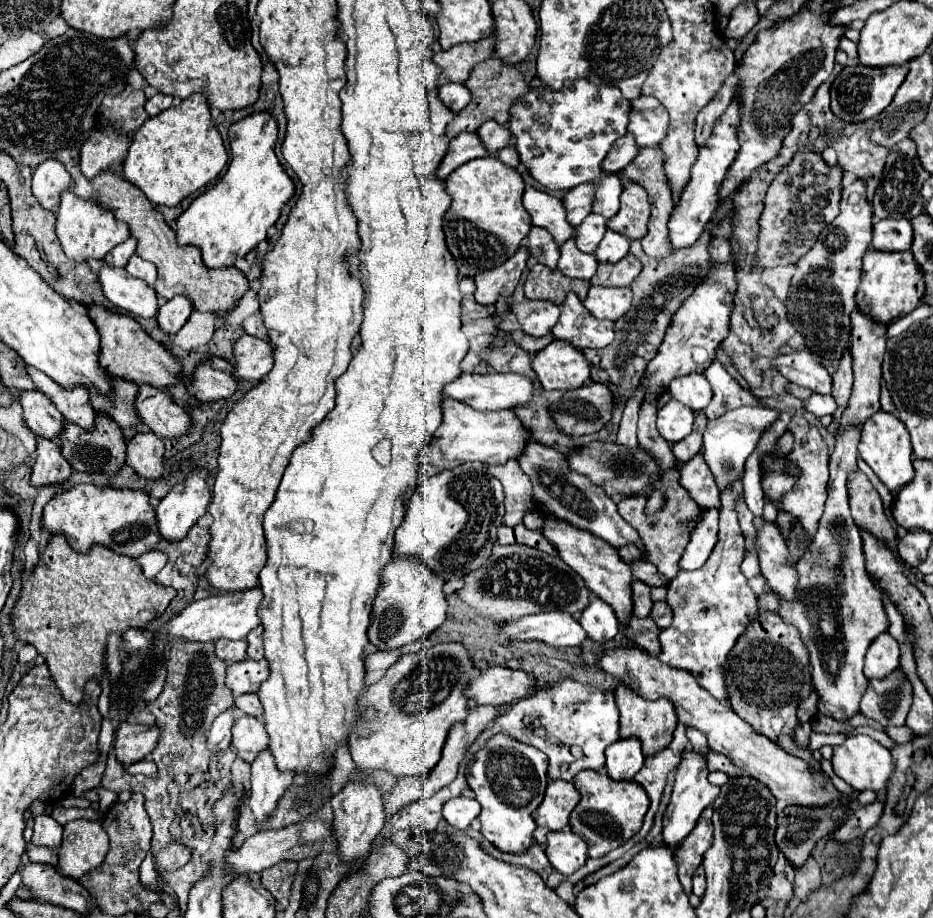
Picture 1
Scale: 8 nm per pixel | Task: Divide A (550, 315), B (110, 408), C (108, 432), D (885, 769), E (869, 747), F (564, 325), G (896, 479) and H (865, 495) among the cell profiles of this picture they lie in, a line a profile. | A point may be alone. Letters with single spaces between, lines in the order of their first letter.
A
B
C
D E
F
G
H

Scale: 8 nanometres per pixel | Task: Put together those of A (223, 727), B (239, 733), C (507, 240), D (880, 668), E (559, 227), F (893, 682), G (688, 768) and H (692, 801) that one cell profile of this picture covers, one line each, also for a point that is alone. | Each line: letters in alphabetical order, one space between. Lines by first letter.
A
B
C
D
E
F
G H

